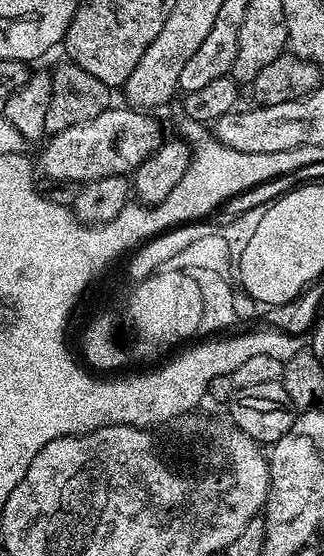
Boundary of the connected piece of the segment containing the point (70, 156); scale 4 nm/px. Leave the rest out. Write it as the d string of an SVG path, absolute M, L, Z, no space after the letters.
M109 108L102 112L102 116L86 120L86 124L74 124L74 128L66 128L66 132L51 135L43 143L45 146L40 162L38 158L39 169L41 166L50 177L60 182L75 184L93 182L115 174L128 176L135 172L161 146L160 126L152 119L151 113L135 108L116 109Z

